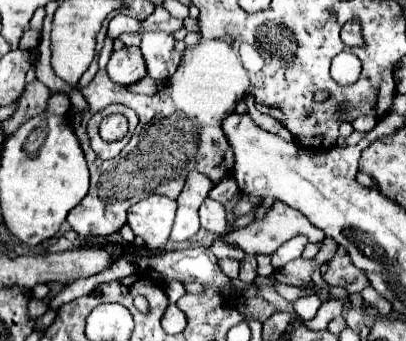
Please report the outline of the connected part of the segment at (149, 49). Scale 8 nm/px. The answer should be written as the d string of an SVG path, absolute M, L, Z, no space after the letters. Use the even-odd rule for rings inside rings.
M153 32L143 34L141 40L141 54L147 66L147 76L151 76L157 82L165 82L173 70L177 70L177 64L181 60L181 54L173 50L175 38L165 32Z

